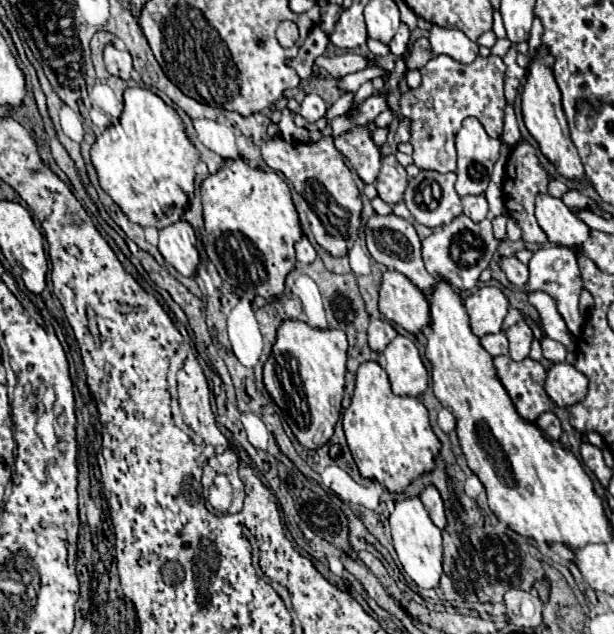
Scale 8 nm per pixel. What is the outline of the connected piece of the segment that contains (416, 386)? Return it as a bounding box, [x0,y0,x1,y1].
[384,335,428,397]

